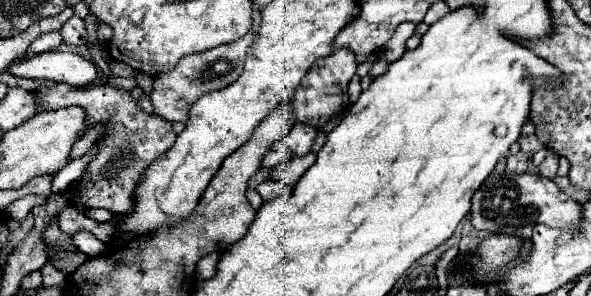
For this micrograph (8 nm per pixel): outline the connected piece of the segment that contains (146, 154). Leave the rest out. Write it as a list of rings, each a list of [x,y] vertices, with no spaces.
[[[57,82],[49,88],[39,88],[33,94],[37,98],[37,108],[41,108],[41,112],[75,104],[83,106],[85,110],[87,130],[91,130],[97,124],[105,126],[105,132],[99,136],[99,150],[83,170],[83,174],[87,174],[89,180],[83,182],[79,178],[77,182],[73,182],[73,186],[63,194],[67,202],[83,204],[87,208],[107,208],[113,214],[129,212],[133,204],[133,188],[143,176],[145,168],[155,160],[155,156],[163,154],[173,146],[177,136],[173,132],[173,124],[169,120],[143,112],[137,100],[127,90],[117,86],[91,84],[85,88],[73,88],[69,84]]]

